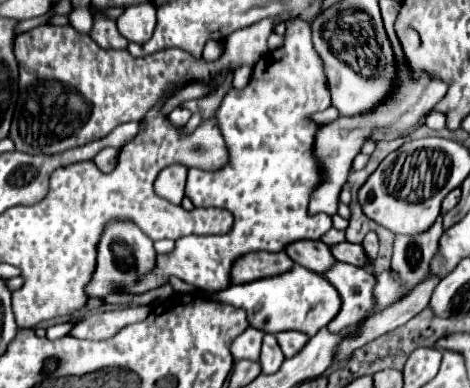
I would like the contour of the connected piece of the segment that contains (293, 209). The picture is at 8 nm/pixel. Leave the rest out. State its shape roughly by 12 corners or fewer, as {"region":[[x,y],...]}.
{"region":[[306,21],[216,111],[230,161],[188,171],[184,237],[128,293],[170,275],[212,293],[232,263],[332,229],[312,115],[332,105]]}

